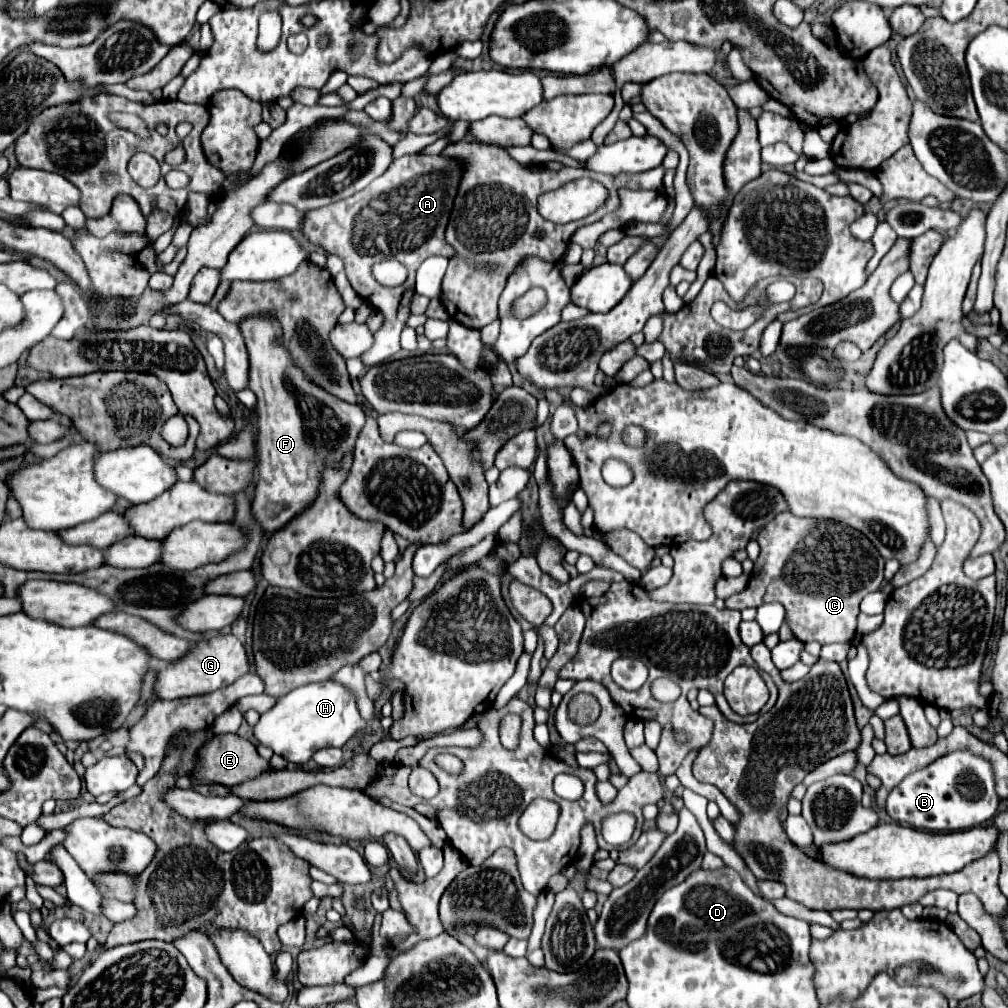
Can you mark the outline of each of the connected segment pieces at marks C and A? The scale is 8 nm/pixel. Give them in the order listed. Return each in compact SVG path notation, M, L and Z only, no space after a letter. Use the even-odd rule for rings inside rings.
M784 511L776 515L756 537L760 545L760 557L754 563L754 571L750 577L748 587L726 599L728 609L748 609L748 607L760 607L760 603L778 601L784 605L788 623L792 627L792 633L802 643L818 641L820 645L826 643L852 643L856 637L856 619L858 619L858 605L860 601L872 593L878 591L884 583L884 559L876 551L876 547L862 537L858 531L850 527L842 527L832 521L818 521L818 519L800 519L792 515L790 511Z
M424 153L404 155L404 157L396 159L388 167L388 171L384 175L380 175L380 179L374 179L360 193L356 193L356 195L352 195L344 201L336 201L336 203L330 203L326 207L314 209L306 215L304 225L302 225L304 237L310 239L312 243L324 247L328 253L340 255L346 263L348 281L352 283L356 293L362 299L368 299L384 315L384 323L374 335L374 339L376 339L374 347L362 355L362 361L364 361L366 367L384 363L394 353L400 351L400 331L404 329L404 325L410 317L410 299L414 295L414 273L416 273L418 265L428 255L442 255L442 251L452 251L452 257L456 255L454 249L444 239L444 229L446 229L446 221L450 217L450 211L452 211L452 203L454 203L454 197L456 197L462 175L464 175L464 163L460 159L444 157L444 155L424 155ZM384 259L398 259L400 263L406 265L408 279L404 281L404 285L392 287L392 289L382 287L374 281L370 271L366 271L366 265L374 265L376 261L384 261Z

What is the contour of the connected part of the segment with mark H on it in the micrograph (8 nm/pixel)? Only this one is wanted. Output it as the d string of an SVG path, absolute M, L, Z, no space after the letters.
M322 681L298 687L280 697L278 703L260 715L254 727L254 735L262 745L268 745L274 753L282 755L288 763L304 765L322 747L344 747L348 739L366 729L366 719L358 711L354 693L338 681Z

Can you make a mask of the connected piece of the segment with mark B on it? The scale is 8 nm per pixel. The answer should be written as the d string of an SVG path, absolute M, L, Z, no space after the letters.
M952 751L952 753L936 759L928 767L914 771L902 783L898 783L886 799L886 813L896 823L906 823L906 825L910 825L914 829L922 829L922 831L960 831L960 829L970 829L970 827L978 827L986 821L992 821L996 815L996 809L998 809L998 801L1000 799L996 793L996 779L994 779L992 763L970 751Z

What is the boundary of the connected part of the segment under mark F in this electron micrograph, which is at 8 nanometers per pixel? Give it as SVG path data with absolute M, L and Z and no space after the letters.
M250 317L240 323L240 331L246 339L246 347L250 353L250 389L258 397L256 405L256 417L258 417L258 485L256 485L256 497L254 497L254 515L262 523L262 527L268 533L278 531L280 527L286 527L296 515L300 515L304 509L308 509L314 499L318 497L320 485L322 485L322 473L326 467L340 469L340 463L346 455L354 451L356 439L366 423L366 415L360 405L344 403L342 399L336 399L334 395L328 395L318 385L310 383L308 377L292 365L288 351L280 347L280 325L274 319L264 317Z

